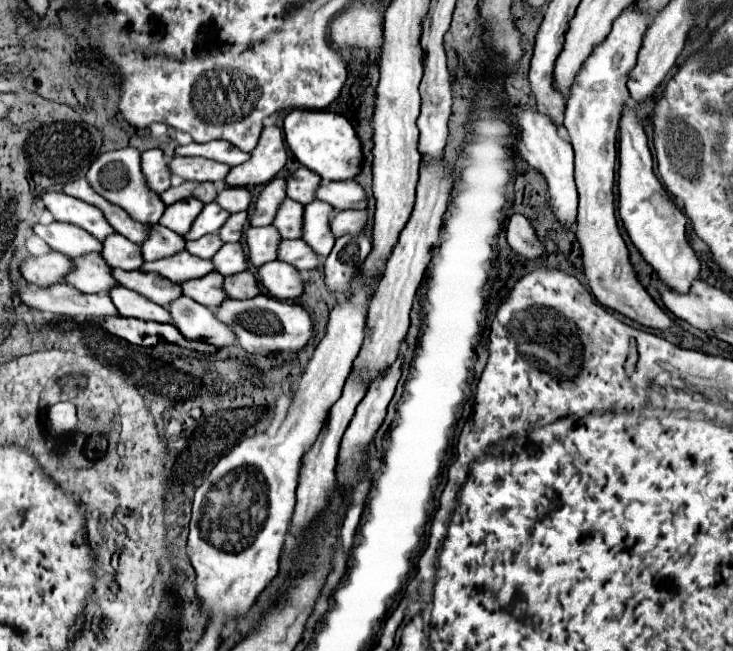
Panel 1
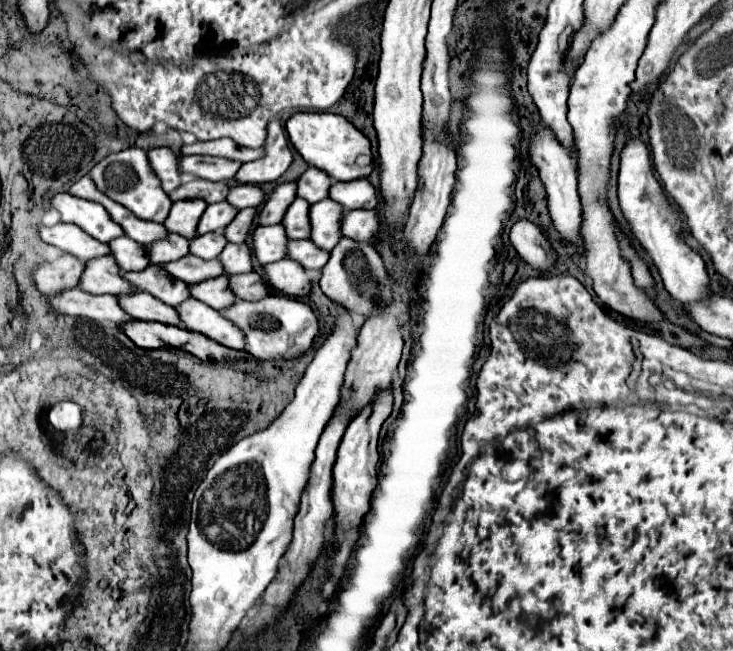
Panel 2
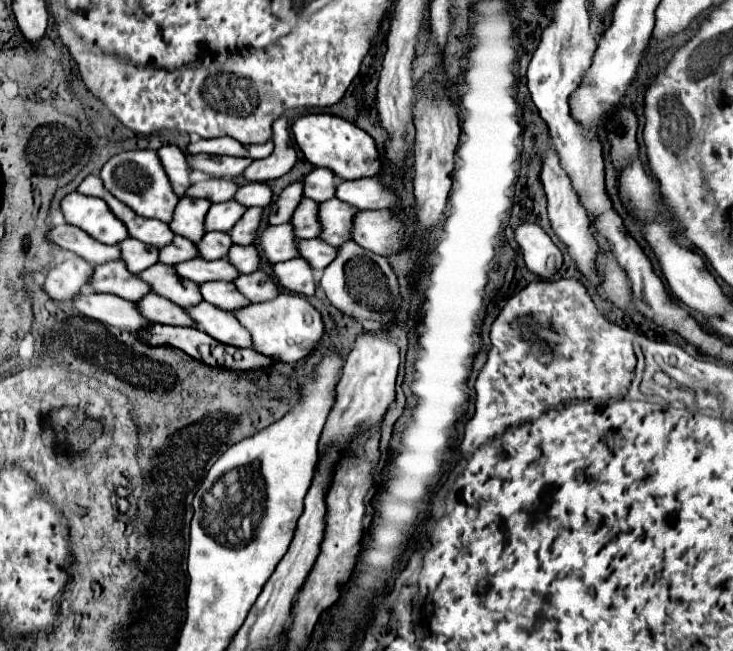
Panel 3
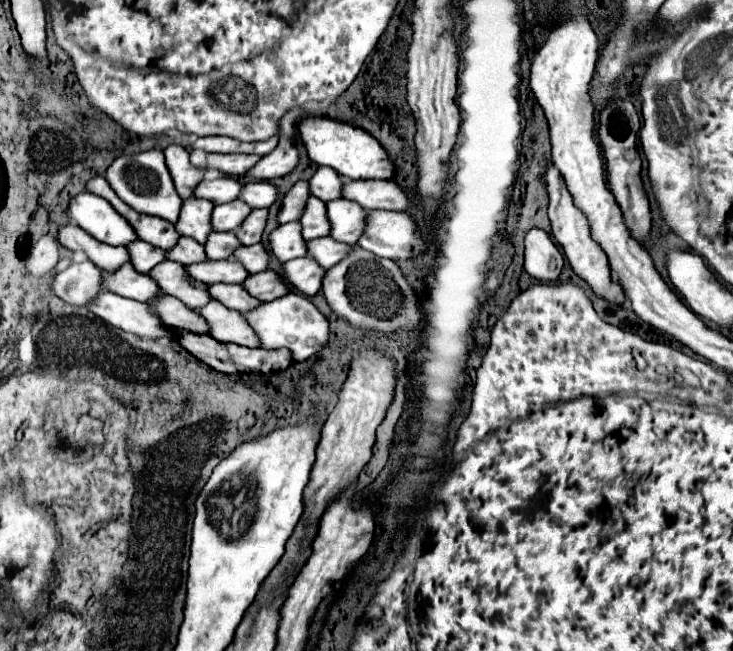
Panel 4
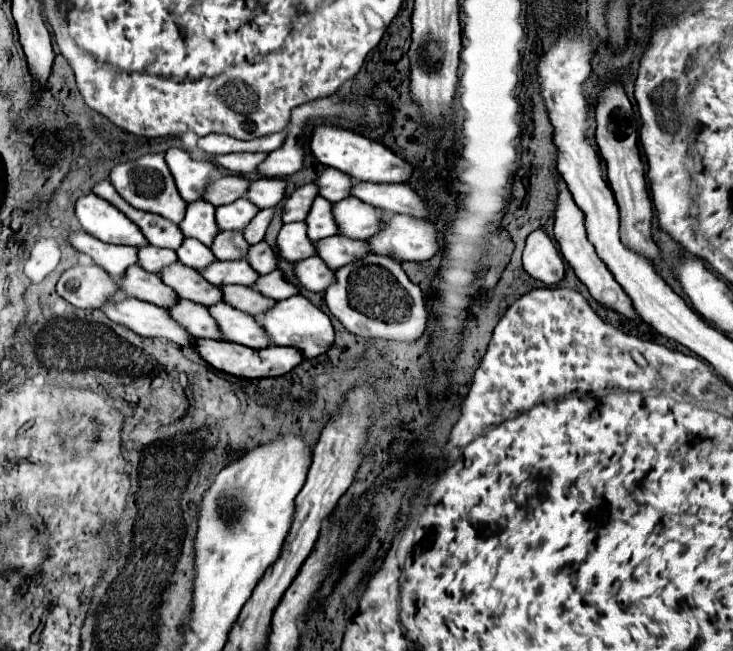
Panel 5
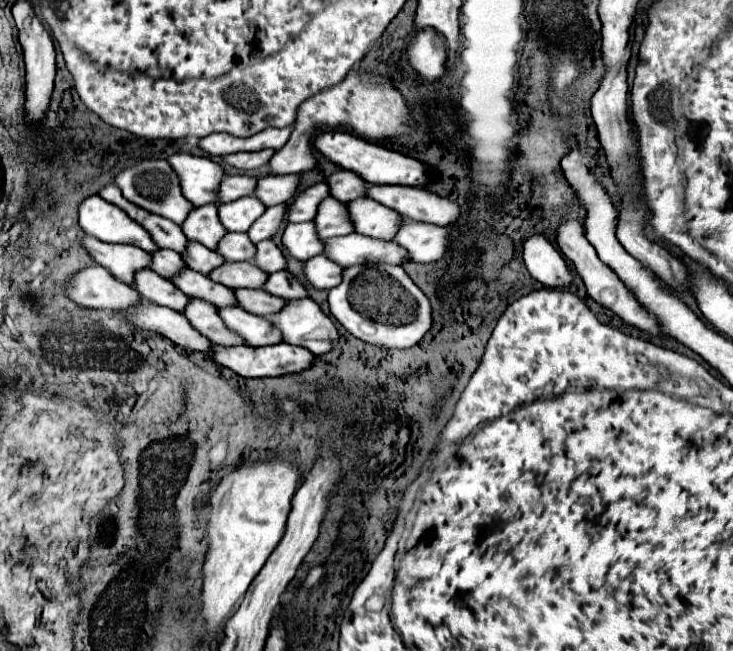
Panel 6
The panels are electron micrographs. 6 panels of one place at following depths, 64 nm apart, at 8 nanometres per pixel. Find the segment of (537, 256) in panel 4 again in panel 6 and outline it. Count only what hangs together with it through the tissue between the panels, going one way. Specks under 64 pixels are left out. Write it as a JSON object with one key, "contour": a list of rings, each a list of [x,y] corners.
{"contour":[[[540,234],[524,242],[524,264],[532,278],[548,288],[566,288],[574,280],[562,254]]]}

